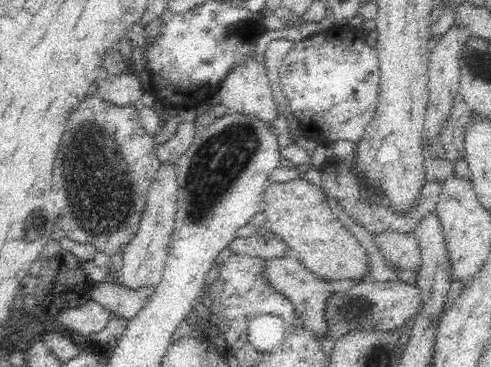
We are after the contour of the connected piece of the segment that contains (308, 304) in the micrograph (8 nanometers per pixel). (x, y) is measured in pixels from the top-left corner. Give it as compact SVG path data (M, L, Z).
M291 255L266 259L264 278L269 281L269 285L273 289L285 295L293 303L293 307L297 309L299 315L304 317L305 322L315 336L322 336L323 338L330 336L329 330L326 329L325 306L327 306L327 300L331 298L331 294L335 294L335 288L329 281L321 279L307 268L304 268L302 263Z

